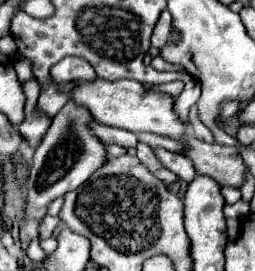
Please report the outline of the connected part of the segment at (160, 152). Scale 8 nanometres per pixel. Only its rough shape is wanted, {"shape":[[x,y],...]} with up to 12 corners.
{"shape":[[156,148],[156,158],[180,180],[196,176],[192,162],[182,156]]}

